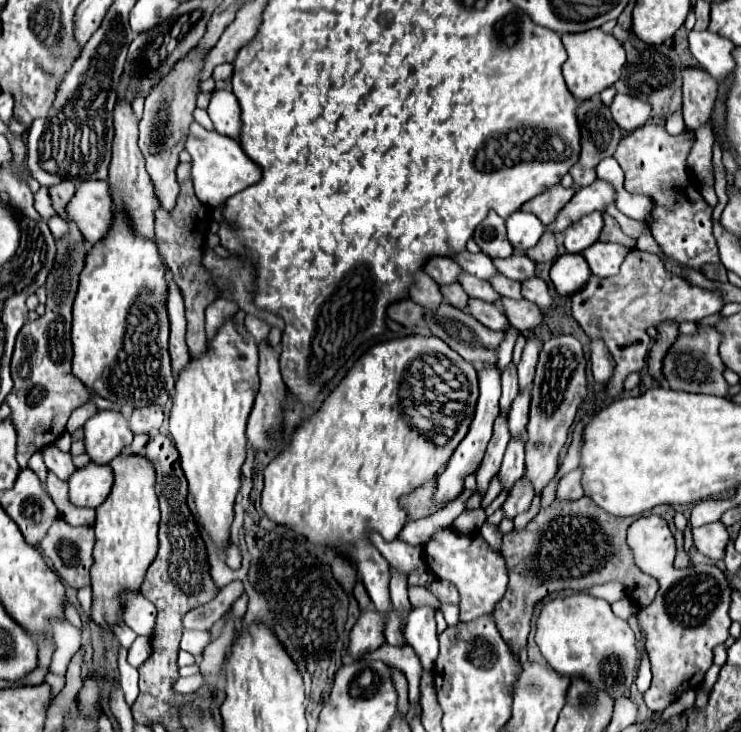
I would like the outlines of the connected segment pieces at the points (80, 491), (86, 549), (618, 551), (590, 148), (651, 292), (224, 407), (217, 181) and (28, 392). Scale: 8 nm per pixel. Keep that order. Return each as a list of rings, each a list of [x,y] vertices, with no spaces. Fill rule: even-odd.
[[[89,462],[75,470],[69,478],[69,500],[77,506],[97,508],[109,496],[113,486],[113,470],[109,464]]]
[[[55,520],[37,548],[45,558],[49,558],[49,564],[53,566],[53,570],[59,574],[63,582],[67,582],[73,588],[81,588],[89,584],[89,568],[93,564],[93,556],[91,556],[93,546],[95,546],[95,534],[91,526],[75,528],[67,524],[65,520]]]
[[[583,496],[579,502],[553,502],[541,510],[521,532],[503,536],[503,556],[507,562],[509,584],[503,600],[493,610],[493,620],[513,652],[527,644],[531,618],[537,602],[559,590],[583,592],[593,584],[621,582],[627,598],[639,608],[647,608],[659,590],[655,578],[645,576],[633,562],[633,552],[625,542],[627,528],[635,518],[615,518]],[[617,522],[617,532],[615,532]]]
[[[593,96],[591,100],[579,102],[575,116],[577,116],[577,122],[579,122],[579,132],[581,132],[581,154],[579,154],[577,164],[569,170],[569,174],[573,176],[575,186],[577,186],[577,188],[583,188],[583,186],[589,186],[589,184],[593,184],[593,182],[597,180],[597,176],[595,176],[597,164],[599,164],[603,158],[615,154],[617,144],[619,144],[621,138],[623,138],[623,130],[615,124],[609,106],[605,106],[599,96]]]
[[[637,248],[627,254],[619,274],[609,278],[591,276],[585,288],[571,296],[571,302],[573,318],[591,340],[605,342],[617,364],[615,378],[611,378],[611,386],[607,386],[609,396],[617,396],[623,390],[623,380],[627,374],[643,368],[651,344],[647,328],[663,322],[697,322],[705,316],[721,312],[723,308],[723,302],[717,294],[667,274],[657,254],[641,252]]]
[[[227,320],[225,326],[217,332],[217,336],[207,344],[207,354],[203,354],[197,360],[191,360],[183,370],[183,374],[179,374],[175,386],[173,408],[169,416],[169,432],[181,456],[181,468],[189,482],[189,494],[193,494],[195,498],[197,524],[215,542],[219,552],[223,552],[231,544],[231,524],[235,518],[233,506],[241,488],[241,466],[247,456],[245,428],[255,402],[255,394],[259,390],[257,364],[259,364],[259,350],[253,342],[253,336],[249,336],[245,326],[235,326],[231,320]],[[239,380],[245,380],[249,384],[247,392],[235,390],[235,384]]]
[[[199,122],[191,124],[189,138],[185,142],[185,150],[191,154],[191,178],[195,186],[197,198],[207,206],[221,206],[233,194],[249,188],[261,178],[259,166],[255,166],[247,154],[241,150],[237,140],[231,140],[215,130],[205,130]]]
[[[61,182],[59,186],[51,186],[51,200],[55,212],[65,218],[69,224],[69,232],[57,238],[57,256],[55,266],[51,268],[45,288],[47,288],[47,304],[45,314],[35,322],[25,322],[21,332],[17,334],[15,352],[11,360],[11,378],[15,382],[13,390],[7,396],[7,404],[11,406],[11,420],[17,430],[17,462],[21,468],[27,466],[27,460],[33,452],[43,446],[55,442],[63,432],[71,412],[89,402],[93,392],[89,392],[73,374],[71,374],[71,306],[79,288],[79,274],[85,268],[85,258],[89,254],[89,244],[85,236],[77,228],[77,224],[67,216],[65,206],[75,196],[73,182]]]

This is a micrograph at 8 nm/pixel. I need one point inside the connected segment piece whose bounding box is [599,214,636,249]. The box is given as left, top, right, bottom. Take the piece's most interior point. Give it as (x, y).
(611, 232)

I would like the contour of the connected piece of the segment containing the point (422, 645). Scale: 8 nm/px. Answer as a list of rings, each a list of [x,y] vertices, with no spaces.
[[[419,606],[409,612],[405,636],[409,646],[417,652],[421,658],[421,664],[425,670],[433,668],[439,644],[437,644],[437,632],[435,632],[435,608],[431,606]]]

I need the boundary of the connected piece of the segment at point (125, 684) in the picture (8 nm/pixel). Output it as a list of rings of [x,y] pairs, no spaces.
[[[121,648],[119,650],[119,674],[121,674],[121,688],[125,694],[125,700],[129,706],[133,706],[139,688],[137,688],[137,670],[133,666],[129,666],[127,662],[127,650]]]

